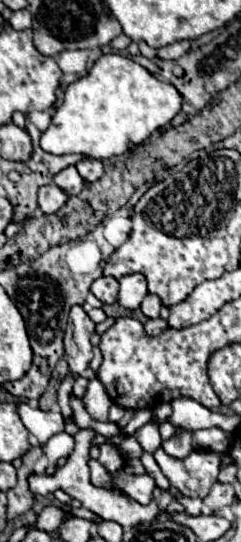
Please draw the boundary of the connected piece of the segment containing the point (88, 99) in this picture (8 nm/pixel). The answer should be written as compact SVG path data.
M105 54L93 64L87 76L77 78L67 86L63 106L55 110L51 118L51 126L41 134L41 148L55 156L77 152L89 158L105 160L105 158L127 152L129 142L141 144L145 138L151 136L153 130L157 130L159 126L165 126L179 110L181 110L181 96L177 88L173 88L173 84L161 82L131 58L125 58L119 54Z

